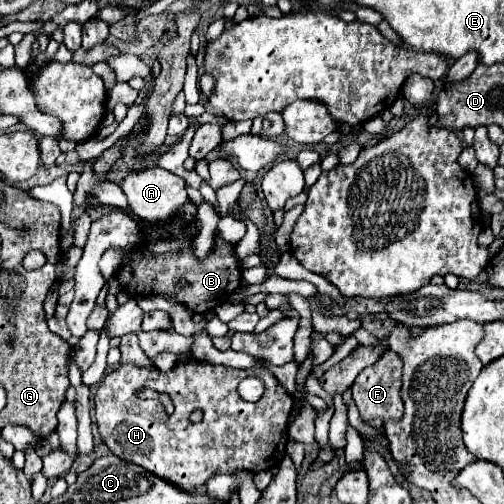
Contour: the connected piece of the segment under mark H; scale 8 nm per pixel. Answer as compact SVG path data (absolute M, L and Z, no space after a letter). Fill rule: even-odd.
M197 359L181 361L173 367L169 373L161 371L149 371L139 369L135 365L121 365L117 371L109 373L97 393L95 393L95 407L97 407L97 427L101 439L107 443L107 447L117 455L125 457L125 461L141 465L149 473L155 473L157 477L165 477L167 481L173 481L185 491L191 491L197 485L203 485L211 475L217 473L233 473L235 469L247 469L247 471L263 471L273 469L281 463L285 457L285 443L287 443L287 419L293 407L291 395L279 385L275 375L269 369L233 369L225 365L211 365ZM245 377L259 377L265 383L265 393L259 401L249 403L241 399L237 393L237 385ZM141 389L155 389L159 393L169 393L173 399L175 411L169 415L161 407L159 401L143 401L137 397L137 391ZM201 409L203 421L191 423L189 413Z

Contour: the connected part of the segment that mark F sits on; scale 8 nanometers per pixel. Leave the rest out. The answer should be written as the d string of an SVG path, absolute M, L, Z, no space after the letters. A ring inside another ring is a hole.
M387 349L379 361L375 361L369 369L363 369L355 383L353 383L353 401L359 409L359 415L363 421L373 421L373 419L381 419L381 421L391 421L391 419L401 419L403 413L403 401L401 401L401 373L403 373L403 365L401 365L401 357L397 357L397 353L393 353L391 349Z

